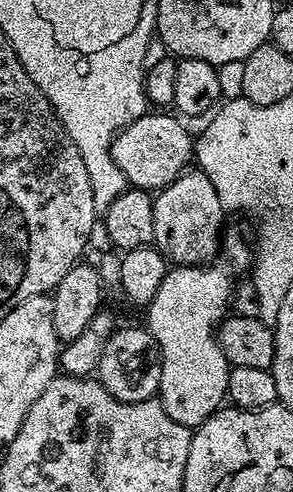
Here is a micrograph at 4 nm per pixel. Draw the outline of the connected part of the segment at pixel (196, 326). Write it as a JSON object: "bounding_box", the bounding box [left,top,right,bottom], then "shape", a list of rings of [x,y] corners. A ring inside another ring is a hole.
{"bounding_box":[145,263,231,430],"shape":[[[212,263],[210,266],[175,266],[168,271],[165,282],[161,282],[161,290],[157,290],[157,298],[146,305],[147,321],[145,327],[155,339],[157,356],[161,370],[161,382],[157,399],[173,422],[192,430],[206,422],[214,412],[224,407],[228,399],[227,374],[229,365],[223,346],[217,339],[217,329],[228,315],[227,303],[231,300],[231,268],[227,264]]]}

